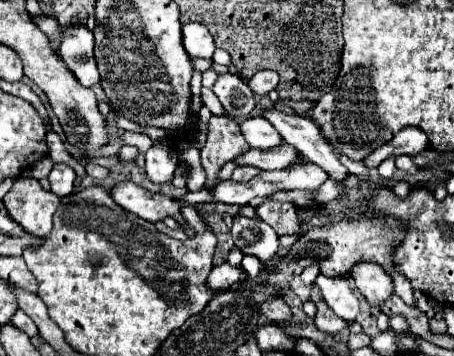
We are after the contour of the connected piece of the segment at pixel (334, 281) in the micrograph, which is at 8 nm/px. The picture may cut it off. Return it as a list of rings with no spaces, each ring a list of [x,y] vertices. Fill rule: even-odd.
[[[318,274],[316,278],[318,288],[322,290],[322,296],[326,304],[334,310],[336,316],[344,318],[346,322],[354,322],[360,314],[360,302],[356,292],[352,290],[352,276],[344,274],[340,278],[328,278],[324,274]]]

